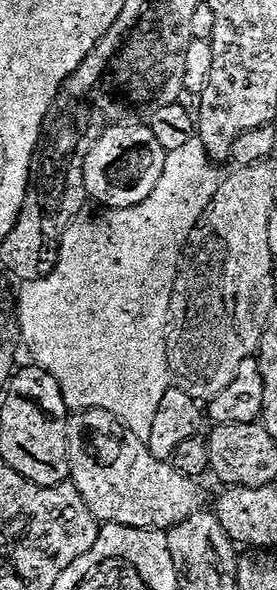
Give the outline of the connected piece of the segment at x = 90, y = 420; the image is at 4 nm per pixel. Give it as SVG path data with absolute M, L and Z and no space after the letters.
M83 409L81 415L84 423L87 424L88 435L95 438L91 441L91 457L85 458L80 463L79 469L85 476L91 477L89 504L104 522L116 521L122 525L133 525L142 529L166 531L172 525L181 523L181 519L189 519L189 515L200 512L204 508L203 489L195 482L198 480L191 473L183 473L182 470L176 469L170 460L154 457L147 449L146 440L140 434L138 437L131 430L134 428L127 427L123 433L124 426L120 418L104 409Z

